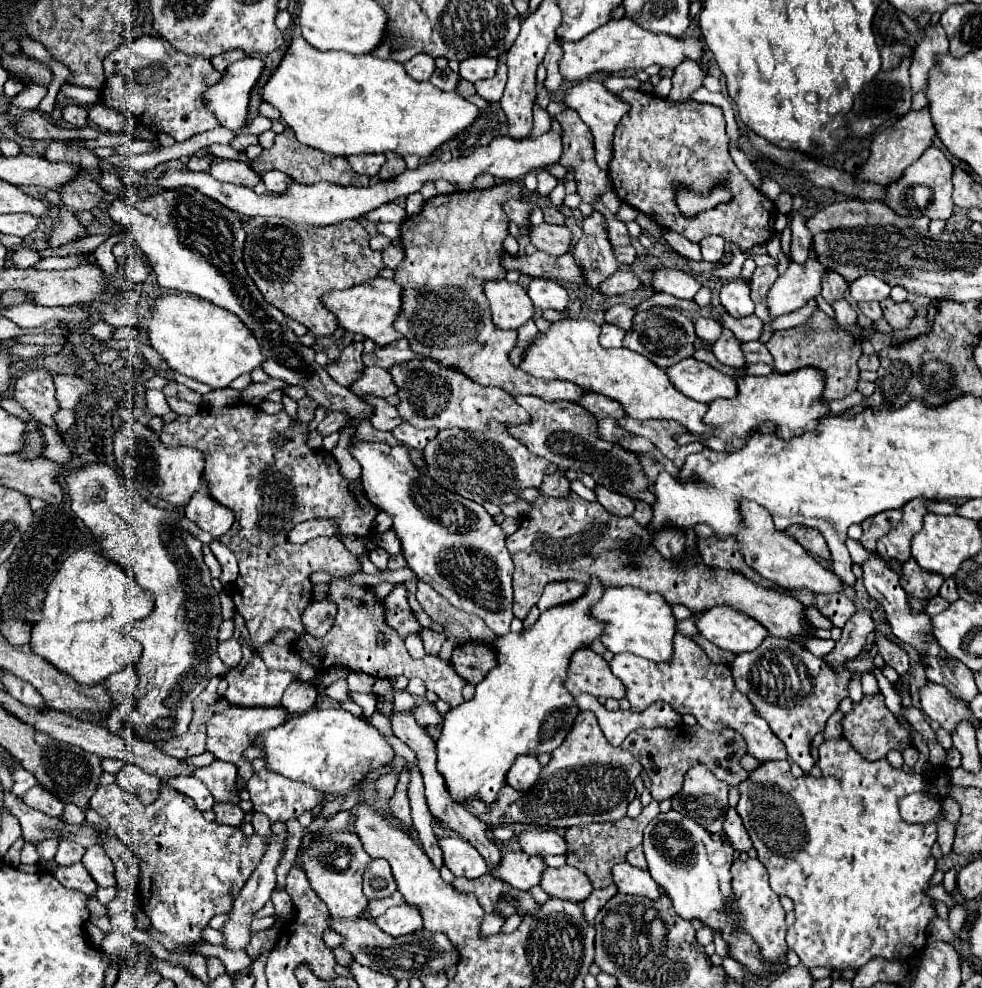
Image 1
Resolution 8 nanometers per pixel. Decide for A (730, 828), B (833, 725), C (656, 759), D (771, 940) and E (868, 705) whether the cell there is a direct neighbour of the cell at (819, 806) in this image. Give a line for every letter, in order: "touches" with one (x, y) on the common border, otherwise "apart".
A: touches (744, 826)
B: touches (833, 738)
C: touches (744, 780)
D: touches (768, 877)
E: touches (860, 753)

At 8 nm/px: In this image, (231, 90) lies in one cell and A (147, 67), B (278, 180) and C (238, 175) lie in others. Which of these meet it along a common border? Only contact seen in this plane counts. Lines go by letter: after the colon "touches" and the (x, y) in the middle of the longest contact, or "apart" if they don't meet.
A: touches (203, 101)
B: apart
C: apart

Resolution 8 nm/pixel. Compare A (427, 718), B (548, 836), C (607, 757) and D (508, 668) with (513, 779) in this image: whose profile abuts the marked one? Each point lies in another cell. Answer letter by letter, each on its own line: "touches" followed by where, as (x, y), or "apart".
A: apart
B: apart
C: touches (527, 789)
D: touches (514, 762)

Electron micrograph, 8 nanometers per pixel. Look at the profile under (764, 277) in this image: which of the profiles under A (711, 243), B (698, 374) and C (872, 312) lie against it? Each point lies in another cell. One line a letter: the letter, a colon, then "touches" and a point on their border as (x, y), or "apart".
A: apart
B: apart
C: apart

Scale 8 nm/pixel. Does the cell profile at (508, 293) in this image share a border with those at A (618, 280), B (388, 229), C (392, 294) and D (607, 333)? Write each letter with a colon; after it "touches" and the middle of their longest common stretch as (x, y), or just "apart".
A: apart
B: apart
C: apart
D: apart

